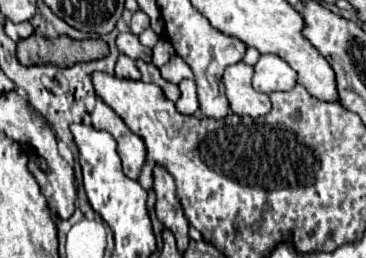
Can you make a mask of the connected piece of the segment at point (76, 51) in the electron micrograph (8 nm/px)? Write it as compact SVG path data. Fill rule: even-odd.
M31 34L17 42L17 58L21 64L57 64L71 66L75 62L87 62L103 58L109 54L105 40L73 40L65 34L57 38L47 38L41 34Z

